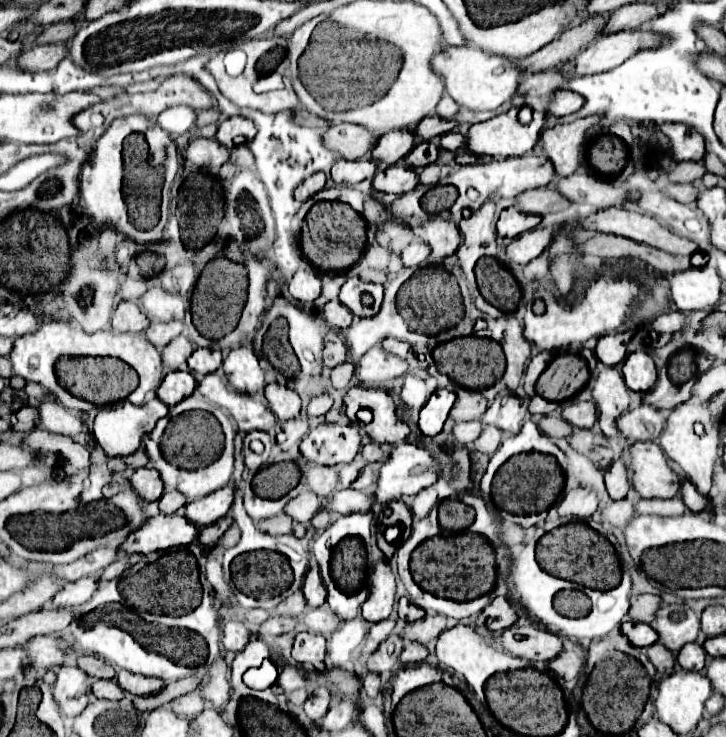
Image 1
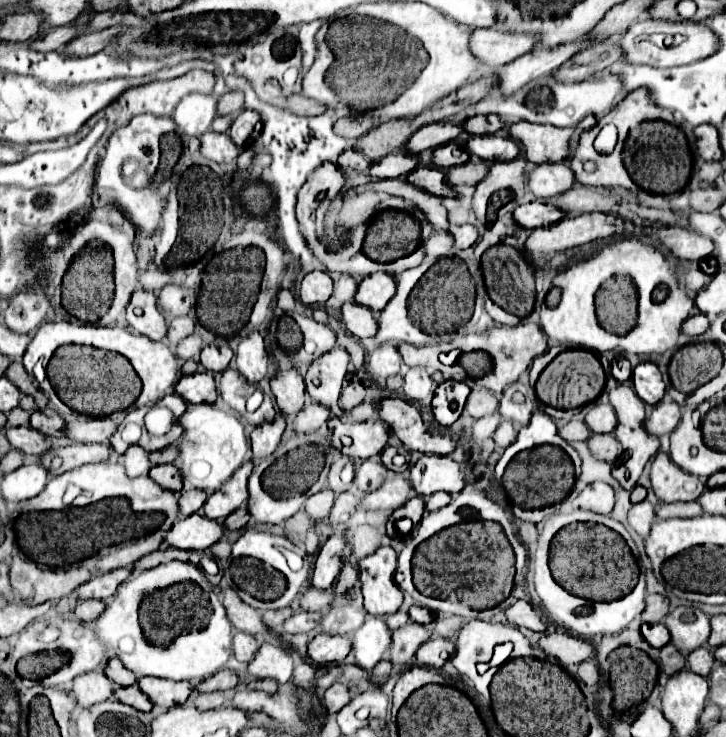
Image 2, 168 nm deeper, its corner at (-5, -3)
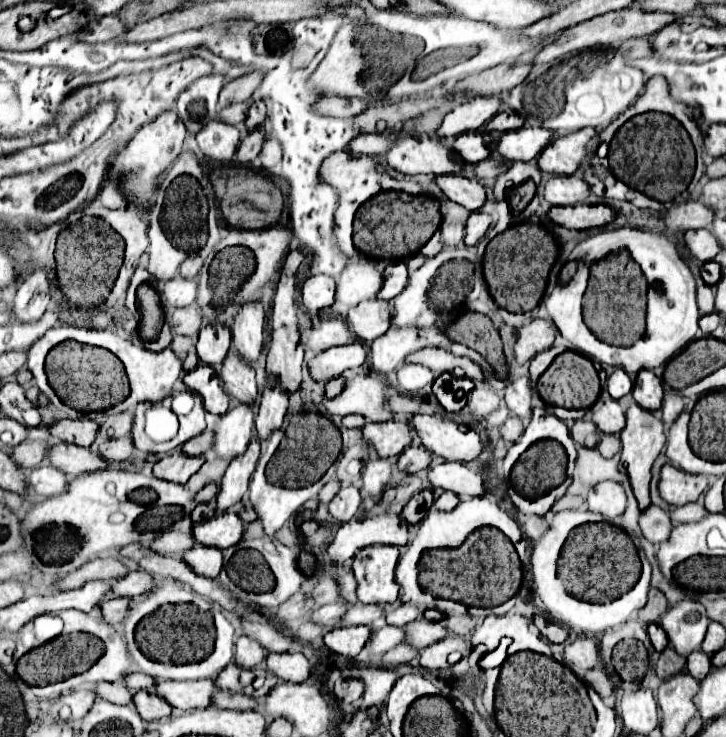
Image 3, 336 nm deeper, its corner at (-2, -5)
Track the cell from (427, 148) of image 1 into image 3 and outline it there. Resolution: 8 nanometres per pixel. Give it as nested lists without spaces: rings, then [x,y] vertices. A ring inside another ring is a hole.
[[[468,132],[468,134],[460,134],[454,142],[454,152],[460,158],[460,162],[468,162],[468,164],[476,164],[480,160],[484,160],[490,150],[492,150],[492,142],[494,138],[486,132]]]

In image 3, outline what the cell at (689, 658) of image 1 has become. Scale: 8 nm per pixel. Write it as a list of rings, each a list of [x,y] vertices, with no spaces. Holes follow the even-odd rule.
[[[692,652],[688,656],[688,670],[696,680],[704,680],[708,670],[710,670],[710,656],[704,652]]]

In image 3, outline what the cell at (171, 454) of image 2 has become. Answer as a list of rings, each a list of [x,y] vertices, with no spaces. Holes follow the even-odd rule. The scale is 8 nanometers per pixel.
[[[206,428],[202,434],[198,434],[196,438],[188,440],[180,450],[190,454],[190,456],[200,456],[200,454],[204,454],[210,448],[210,444],[212,444],[212,430]]]

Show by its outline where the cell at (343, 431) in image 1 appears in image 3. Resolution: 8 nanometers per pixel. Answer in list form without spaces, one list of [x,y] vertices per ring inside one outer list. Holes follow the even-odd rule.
[[[378,422],[378,424],[366,424],[360,430],[360,436],[364,442],[368,442],[380,458],[398,456],[404,446],[410,444],[410,426],[406,422]]]

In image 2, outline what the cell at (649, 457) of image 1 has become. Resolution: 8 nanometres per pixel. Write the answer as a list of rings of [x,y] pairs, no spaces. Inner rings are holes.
[[[663,452],[653,458],[651,484],[661,502],[691,502],[703,492],[703,482],[677,468]]]

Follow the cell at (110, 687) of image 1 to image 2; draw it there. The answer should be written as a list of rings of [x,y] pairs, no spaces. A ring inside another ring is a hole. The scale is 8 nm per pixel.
[[[127,686],[127,688],[117,688],[115,690],[115,698],[121,700],[123,704],[129,704],[141,712],[151,712],[153,710],[153,702],[137,688],[137,686]]]

